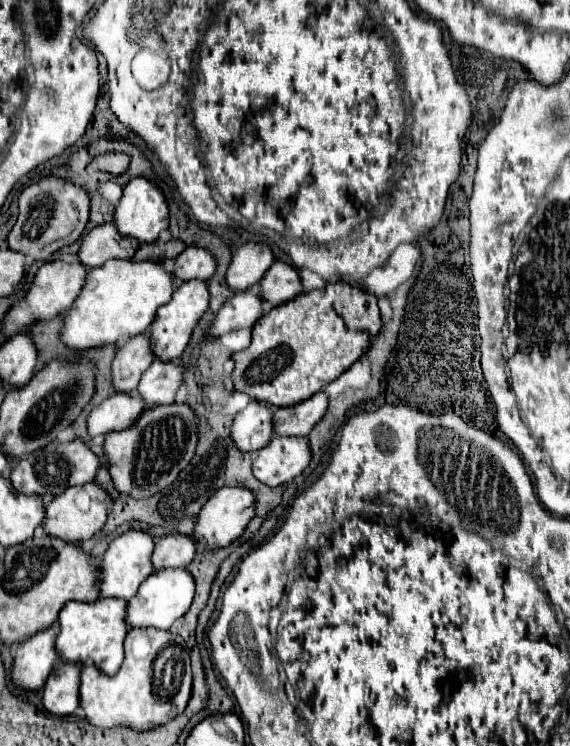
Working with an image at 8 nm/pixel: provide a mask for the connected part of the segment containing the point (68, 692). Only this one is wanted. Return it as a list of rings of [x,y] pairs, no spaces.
[[[59,663],[43,687],[41,703],[49,715],[67,717],[79,707],[79,675],[81,667],[73,663]]]

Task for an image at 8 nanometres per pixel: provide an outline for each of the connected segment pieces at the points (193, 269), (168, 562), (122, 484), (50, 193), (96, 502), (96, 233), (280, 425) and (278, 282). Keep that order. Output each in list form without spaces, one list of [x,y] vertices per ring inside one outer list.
[[[187,247],[177,259],[173,267],[175,281],[207,281],[215,273],[215,259],[207,249],[201,247]]]
[[[169,535],[155,541],[155,549],[151,555],[151,563],[155,563],[153,571],[169,569],[169,567],[187,567],[195,557],[195,541],[191,537]]]
[[[185,403],[159,405],[145,409],[141,417],[125,431],[115,431],[105,437],[103,449],[109,463],[109,475],[121,495],[147,499],[175,481],[189,465],[197,445],[197,417]]]
[[[43,177],[39,183],[25,187],[19,197],[19,219],[9,233],[9,247],[23,253],[29,261],[47,261],[59,249],[75,243],[75,235],[83,233],[89,213],[89,195],[69,181]]]
[[[95,483],[69,487],[63,495],[55,497],[53,501],[49,501],[45,505],[45,519],[41,521],[41,529],[47,537],[57,537],[67,543],[79,543],[79,541],[91,539],[97,531],[103,529],[103,525],[107,521],[109,505],[111,505],[111,501],[109,501],[107,493]]]
[[[113,223],[99,225],[83,237],[81,249],[77,253],[79,263],[87,269],[101,267],[109,259],[131,259],[139,243],[131,237],[123,237],[115,231]]]
[[[323,391],[315,393],[311,399],[297,403],[293,407],[281,407],[273,411],[273,433],[279,437],[305,437],[313,425],[325,415],[329,399]]]
[[[275,261],[269,267],[269,271],[263,275],[259,287],[261,287],[259,297],[269,307],[277,307],[301,293],[301,277],[291,265],[283,261]]]

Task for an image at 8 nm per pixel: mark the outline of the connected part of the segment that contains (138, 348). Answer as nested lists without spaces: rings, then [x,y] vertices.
[[[149,333],[131,337],[125,343],[121,343],[111,363],[113,391],[115,393],[135,391],[139,377],[151,363],[153,363],[153,353],[149,345]]]

